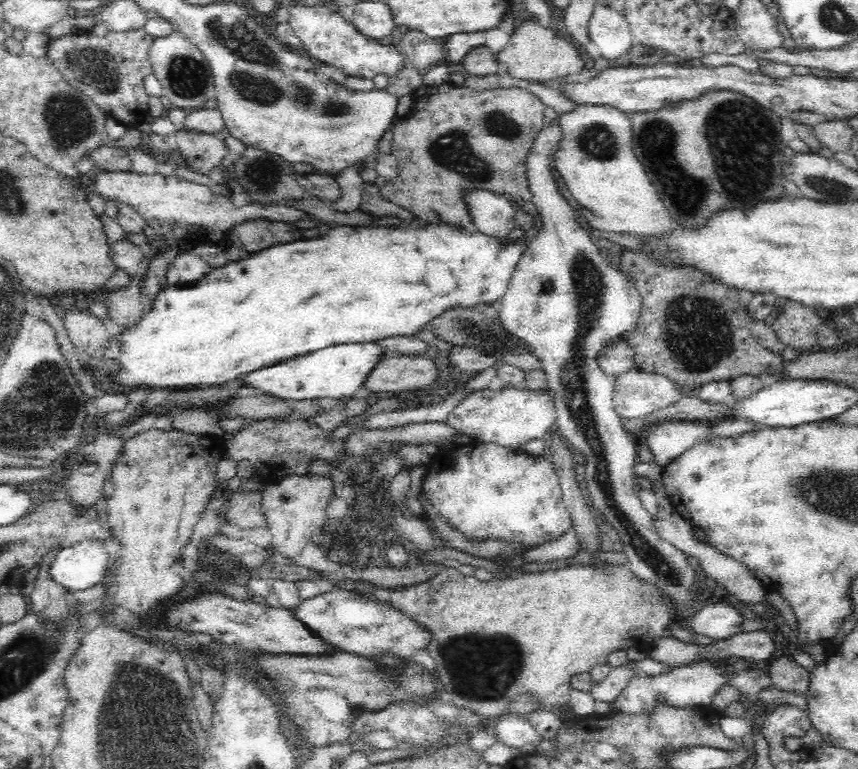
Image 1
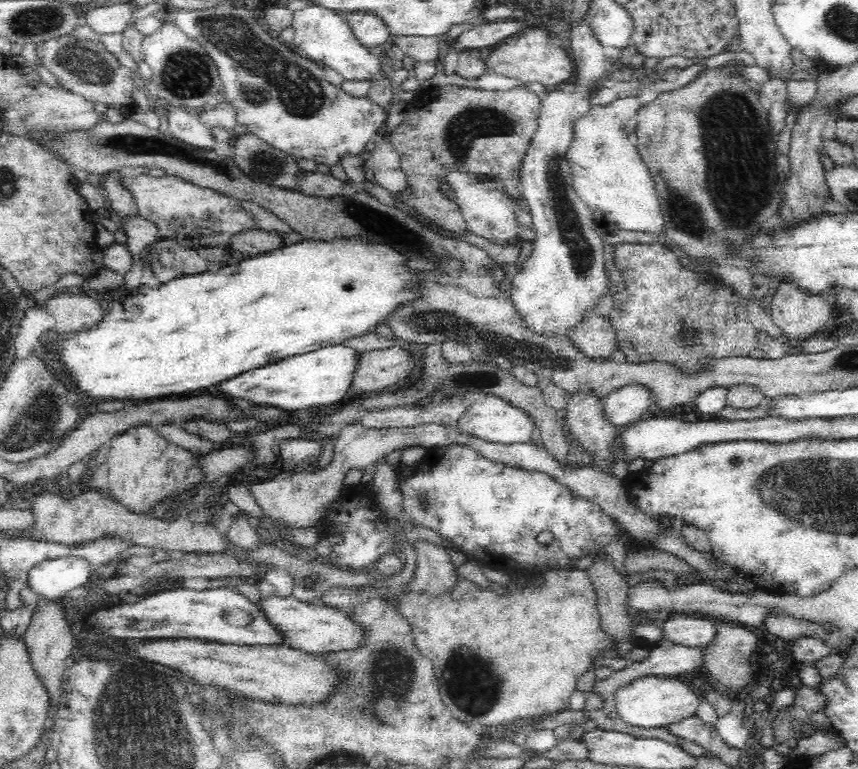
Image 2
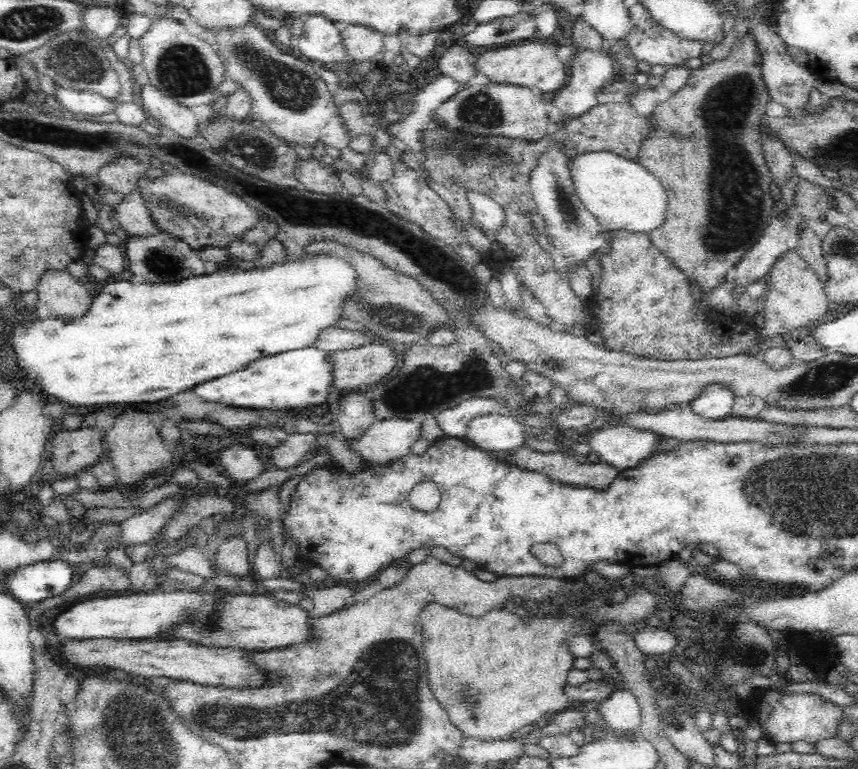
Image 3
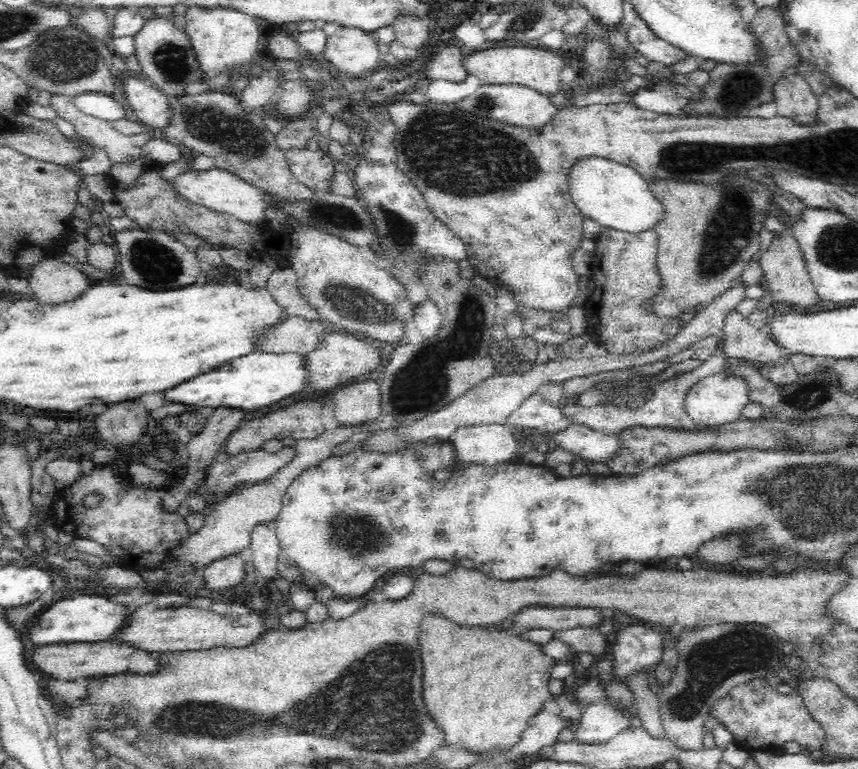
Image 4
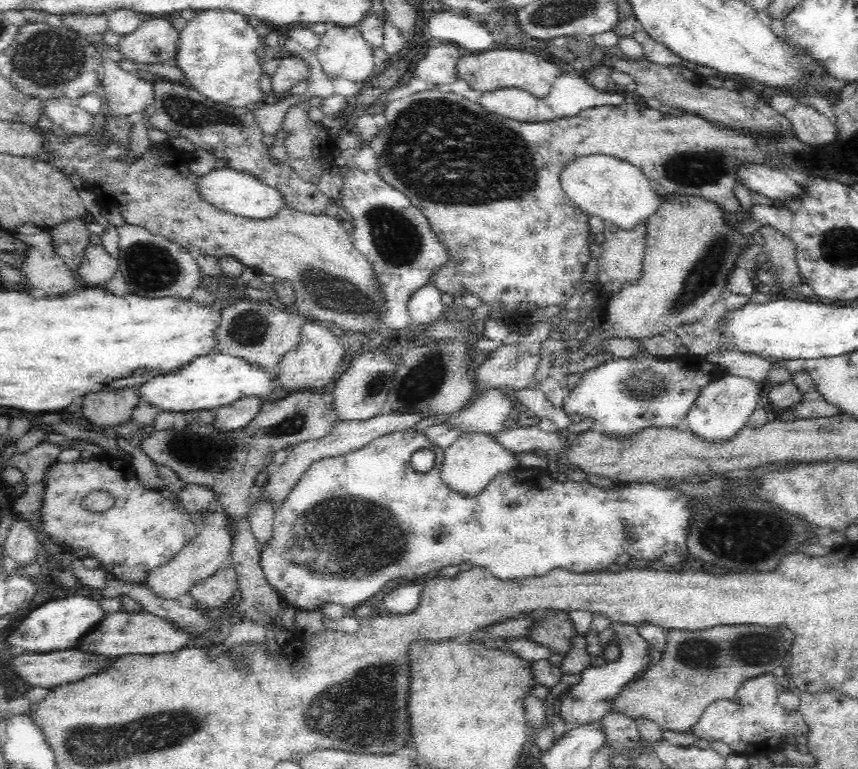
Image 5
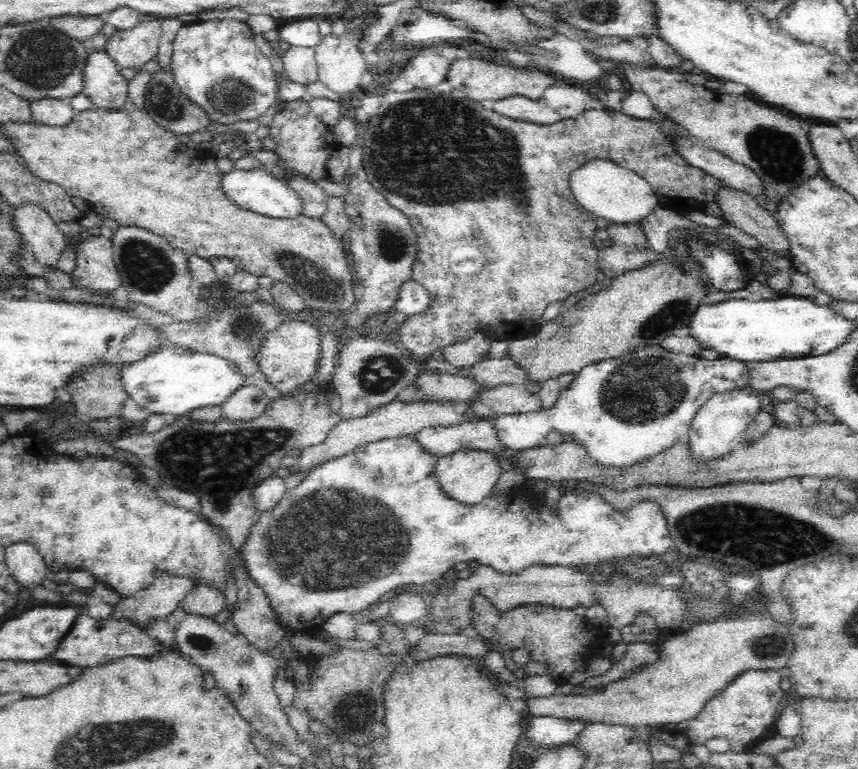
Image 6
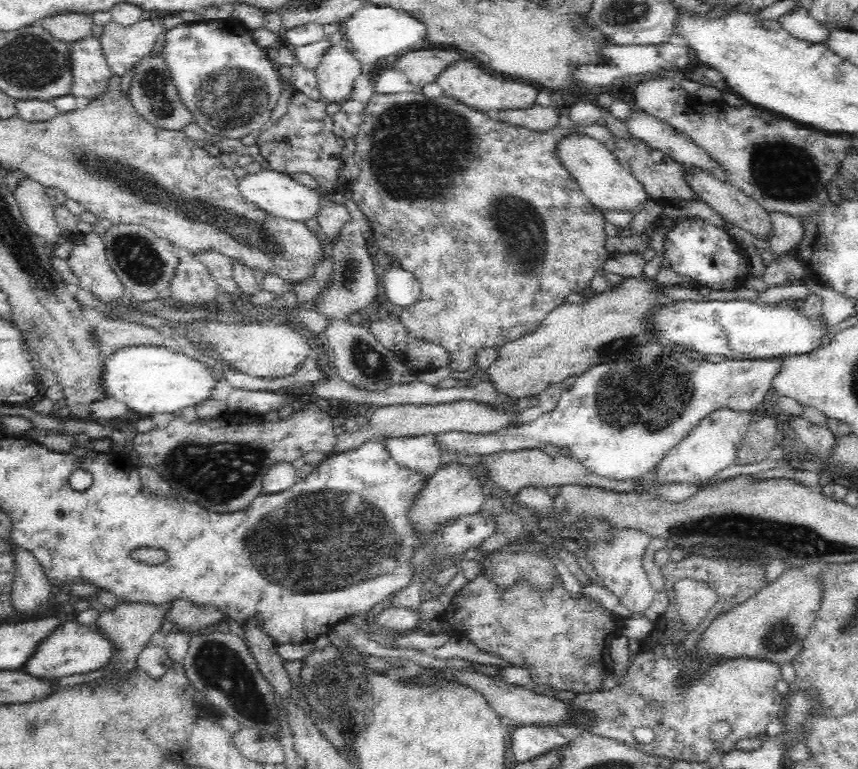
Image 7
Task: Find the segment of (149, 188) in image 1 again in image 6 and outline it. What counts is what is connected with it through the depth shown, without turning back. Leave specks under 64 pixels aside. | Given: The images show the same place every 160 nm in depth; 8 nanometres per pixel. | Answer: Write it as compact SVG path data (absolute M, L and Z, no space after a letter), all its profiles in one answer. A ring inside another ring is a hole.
M266 168L253 170L232 169L228 174L222 175L219 188L232 204L270 218L286 219L301 213L301 200L299 196L282 182L279 176Z

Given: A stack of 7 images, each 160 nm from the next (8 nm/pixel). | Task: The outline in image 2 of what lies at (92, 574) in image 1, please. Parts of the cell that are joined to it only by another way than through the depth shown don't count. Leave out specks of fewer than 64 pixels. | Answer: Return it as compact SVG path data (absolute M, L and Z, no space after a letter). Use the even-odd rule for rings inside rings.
M70 553L66 556L45 560L42 564L34 566L30 570L30 584L27 588L36 590L38 594L44 594L44 597L54 596L54 598L60 598L60 596L66 596L68 592L76 592L86 582L92 581L90 576L92 576L92 567L90 567L90 563L86 561L86 558Z

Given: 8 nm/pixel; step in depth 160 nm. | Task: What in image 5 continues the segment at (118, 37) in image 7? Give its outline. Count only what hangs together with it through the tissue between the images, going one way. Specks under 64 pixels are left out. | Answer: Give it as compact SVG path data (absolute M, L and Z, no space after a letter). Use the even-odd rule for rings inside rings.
M151 18L142 21L140 26L134 31L123 36L117 48L124 59L138 62L138 64L175 64L178 57L179 30L174 28L168 20L164 18Z

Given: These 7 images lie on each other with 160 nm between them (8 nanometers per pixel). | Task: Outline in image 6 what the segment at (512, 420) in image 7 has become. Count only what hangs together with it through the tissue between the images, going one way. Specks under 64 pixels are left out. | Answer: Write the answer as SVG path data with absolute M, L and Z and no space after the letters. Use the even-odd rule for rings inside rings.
M394 400L391 404L384 406L380 411L375 411L369 416L360 419L340 420L334 428L330 430L322 444L316 446L308 446L302 448L300 456L296 458L294 472L292 476L286 477L286 485L288 488L295 486L304 480L312 468L316 468L319 464L328 460L350 454L356 448L371 444L378 440L386 440L390 437L402 435L414 435L427 426L448 426L454 424L462 424L462 422L470 422L470 420L486 420L486 416L474 417L474 415L464 415L455 412L454 404L451 401L442 403L432 402L432 400L415 401L412 403L402 403Z

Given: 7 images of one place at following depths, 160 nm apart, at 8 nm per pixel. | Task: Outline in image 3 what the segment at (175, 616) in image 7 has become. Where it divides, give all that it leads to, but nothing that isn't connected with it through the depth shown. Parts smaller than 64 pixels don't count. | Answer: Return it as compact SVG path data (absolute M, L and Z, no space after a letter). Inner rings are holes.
M244 535L228 537L218 547L214 564L218 571L232 574L241 580L252 575L248 560L248 542Z

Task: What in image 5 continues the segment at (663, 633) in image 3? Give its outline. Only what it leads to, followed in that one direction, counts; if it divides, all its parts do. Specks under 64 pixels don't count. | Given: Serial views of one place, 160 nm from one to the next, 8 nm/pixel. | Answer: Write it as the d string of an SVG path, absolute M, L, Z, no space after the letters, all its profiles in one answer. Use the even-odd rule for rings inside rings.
M618 623L612 632L612 637L616 640L618 650L620 650L618 660L608 661L600 667L589 667L579 675L581 677L579 683L572 684L563 695L560 695L559 715L565 724L588 724L602 719L607 712L612 711L612 704L616 702L622 688L639 678L652 664L650 658L651 644L638 633L638 625Z

